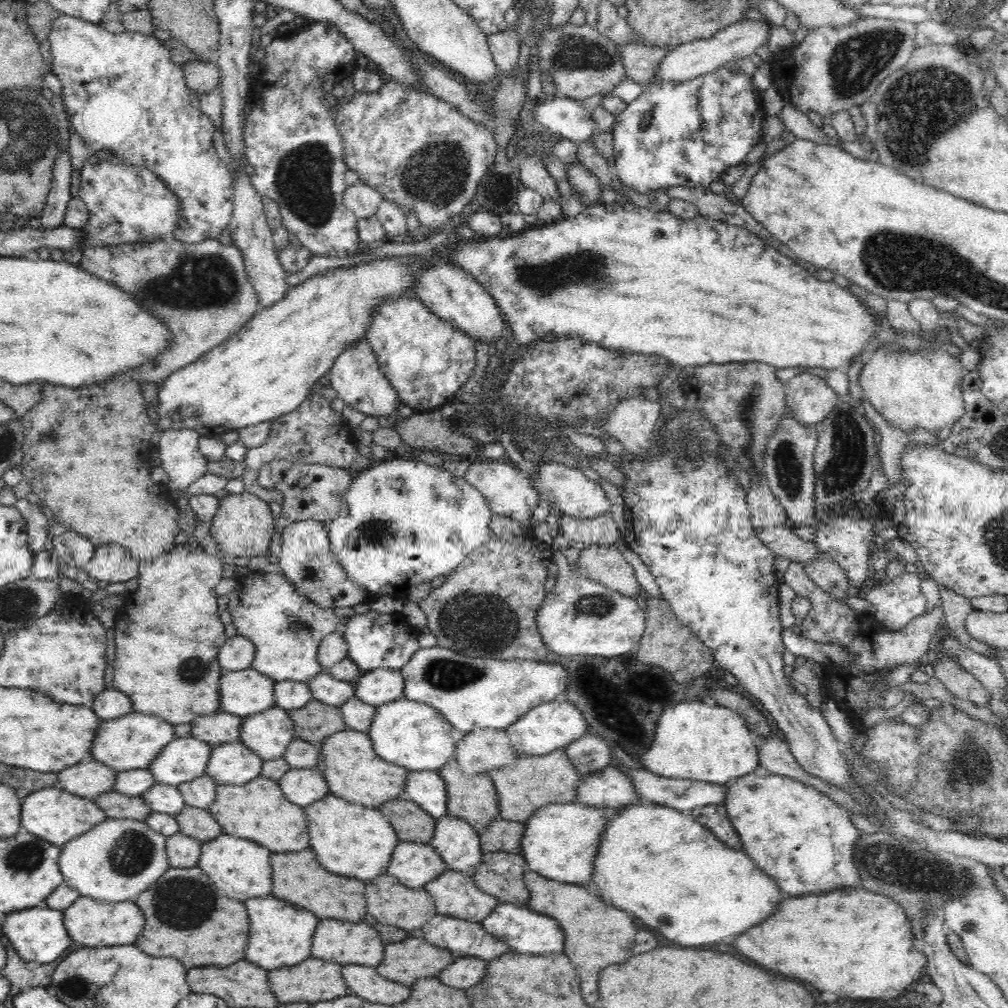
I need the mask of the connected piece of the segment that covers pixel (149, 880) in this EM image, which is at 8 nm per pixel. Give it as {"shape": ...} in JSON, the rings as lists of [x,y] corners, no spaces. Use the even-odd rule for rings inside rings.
{"shape":[[[108,818],[84,834],[69,840],[62,847],[59,865],[66,885],[77,890],[81,896],[106,902],[136,900],[139,894],[155,885],[155,882],[171,869],[167,853],[167,836],[154,830],[147,821],[140,822],[133,818]]]}

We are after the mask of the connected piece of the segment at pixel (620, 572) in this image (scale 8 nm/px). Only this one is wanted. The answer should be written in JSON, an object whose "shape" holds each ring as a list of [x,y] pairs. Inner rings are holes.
{"shape":[[[584,546],[578,561],[587,577],[605,588],[632,599],[646,596],[632,564],[612,546]]]}

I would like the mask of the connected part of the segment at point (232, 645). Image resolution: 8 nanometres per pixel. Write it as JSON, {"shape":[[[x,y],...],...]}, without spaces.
{"shape":[[[237,634],[226,640],[218,658],[226,671],[246,670],[253,666],[256,651],[257,646],[251,638]]]}

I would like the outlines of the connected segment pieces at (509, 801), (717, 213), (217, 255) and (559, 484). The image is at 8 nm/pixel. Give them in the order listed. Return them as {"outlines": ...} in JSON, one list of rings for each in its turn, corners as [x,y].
{"outlines":[[[[567,749],[535,757],[525,755],[513,765],[491,770],[488,773],[495,782],[501,806],[501,818],[507,821],[526,823],[542,807],[576,802],[581,782],[586,778],[569,759]]],[[[670,187],[665,190],[673,198],[681,198],[688,201],[698,209],[703,217],[712,221],[723,222],[737,227],[746,227],[752,234],[760,240],[764,240],[778,250],[781,254],[790,256],[790,250],[786,250],[783,244],[774,237],[746,212],[746,209],[728,193],[716,194],[710,187],[698,187],[696,189],[686,187]]],[[[174,237],[169,240],[142,240],[109,247],[86,247],[82,249],[79,267],[96,278],[100,278],[101,281],[120,288],[124,294],[134,298],[138,306],[148,310],[150,316],[166,324],[168,338],[166,338],[164,350],[158,350],[144,362],[138,362],[136,366],[128,368],[138,384],[154,384],[153,388],[160,388],[170,375],[220,346],[260,310],[257,292],[247,274],[242,250],[235,244],[222,244],[218,238],[204,238],[200,242],[184,242]]],[[[544,461],[539,466],[534,483],[536,483],[541,497],[547,502],[551,502],[554,507],[560,508],[565,515],[581,520],[588,518],[596,520],[596,518],[604,518],[606,514],[611,514],[612,500],[604,491],[601,482],[592,481],[581,470],[566,467],[564,464]]]]}

